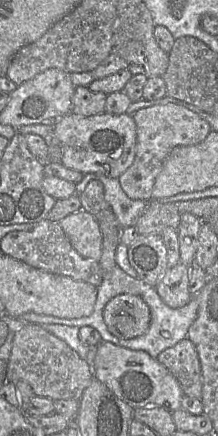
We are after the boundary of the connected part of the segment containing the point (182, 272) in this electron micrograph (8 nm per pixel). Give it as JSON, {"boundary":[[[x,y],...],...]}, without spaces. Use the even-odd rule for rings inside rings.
{"boundary":[[[180,262],[170,266],[155,286],[161,299],[172,308],[181,308],[191,300],[189,269]]]}

